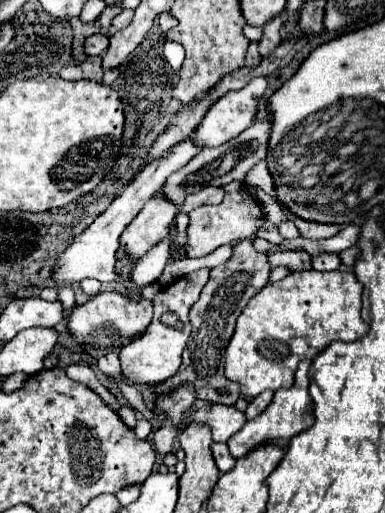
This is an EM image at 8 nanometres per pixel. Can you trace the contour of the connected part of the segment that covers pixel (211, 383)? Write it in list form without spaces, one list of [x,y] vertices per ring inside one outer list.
[[[249,237],[247,241],[239,241],[233,247],[231,259],[211,269],[211,277],[189,313],[191,337],[183,351],[183,363],[169,381],[161,383],[159,391],[171,391],[181,383],[193,383],[199,399],[207,399],[211,403],[225,403],[225,405],[233,405],[239,399],[241,395],[239,385],[235,385],[235,381],[229,381],[223,373],[225,349],[229,345],[229,339],[235,329],[235,321],[241,315],[243,307],[249,303],[249,299],[255,293],[259,293],[269,283],[269,273],[271,273],[269,255],[279,251],[279,245],[273,245],[271,251],[261,253],[253,247],[253,239],[255,237]]]

